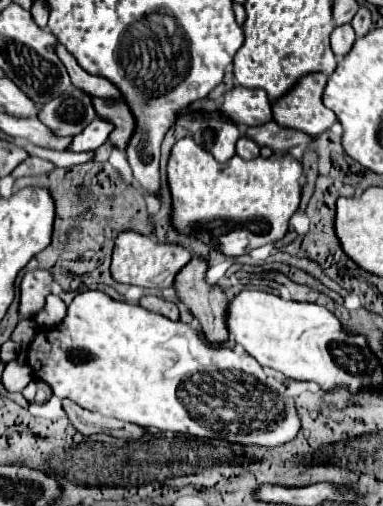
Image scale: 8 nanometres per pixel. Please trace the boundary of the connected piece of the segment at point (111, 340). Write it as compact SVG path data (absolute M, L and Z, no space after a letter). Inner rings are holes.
M86 290L86 292L76 294L72 304L68 306L68 314L66 314L64 322L58 328L54 328L54 330L38 332L34 342L26 348L26 354L28 354L28 362L32 364L36 376L40 380L44 380L58 398L70 398L72 402L76 402L78 406L82 406L82 408L86 408L90 412L98 412L102 416L118 418L118 420L124 420L124 422L134 422L134 424L144 426L144 428L158 428L158 430L166 430L166 432L190 434L190 436L202 438L202 440L226 440L230 444L258 446L258 448L282 446L282 444L294 440L294 436L298 434L298 428L300 428L300 418L298 418L298 412L296 412L296 404L286 394L286 386L280 380L276 380L276 376L268 374L252 356L238 354L236 350L226 348L224 344L210 344L198 330L190 328L188 324L184 324L180 320L174 322L174 320L170 320L166 316L160 316L160 314L154 314L150 310L144 310L138 304L128 304L128 302L122 302L122 300L112 300L110 296L106 296L100 290ZM54 348L58 352L54 354L54 360L52 360L50 354L52 354Z

